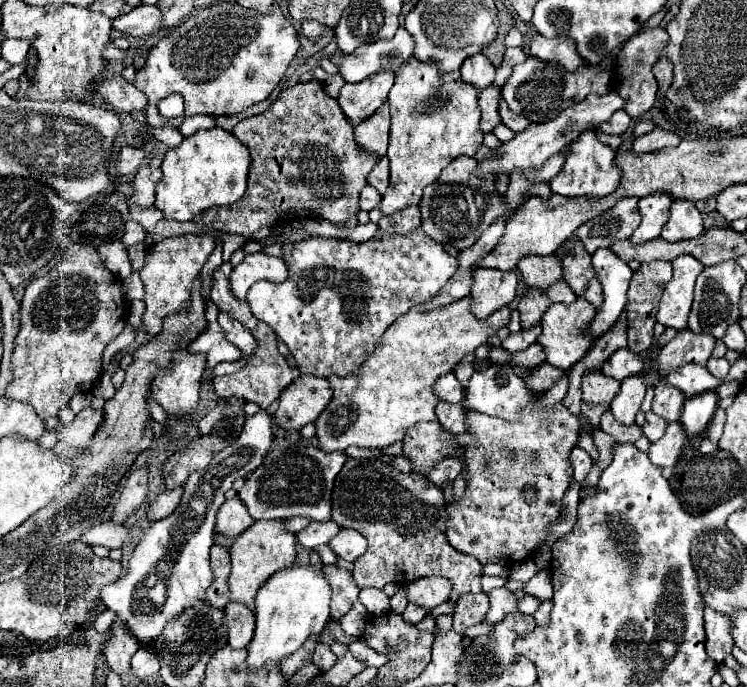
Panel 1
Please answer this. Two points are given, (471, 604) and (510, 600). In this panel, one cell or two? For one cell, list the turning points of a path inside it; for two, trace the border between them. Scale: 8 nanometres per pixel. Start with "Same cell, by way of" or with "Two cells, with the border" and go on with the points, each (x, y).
Two cells, with the border (483, 622), (490, 608), (489, 594)

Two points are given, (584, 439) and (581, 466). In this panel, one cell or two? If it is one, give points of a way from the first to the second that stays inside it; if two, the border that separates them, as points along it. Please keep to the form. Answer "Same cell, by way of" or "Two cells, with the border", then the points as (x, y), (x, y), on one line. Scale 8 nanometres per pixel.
Two cells, with the border (577, 447), (580, 447), (581, 449), (583, 449), (583, 451), (589, 453), (595, 464)

